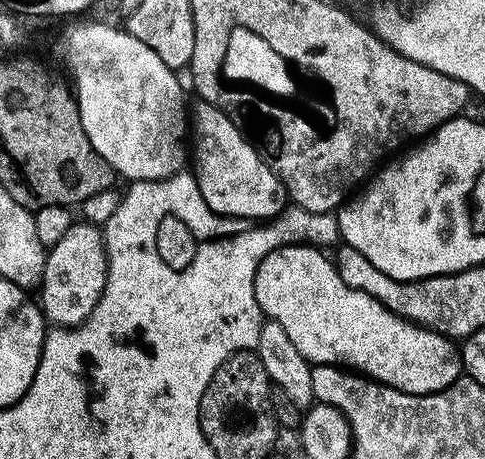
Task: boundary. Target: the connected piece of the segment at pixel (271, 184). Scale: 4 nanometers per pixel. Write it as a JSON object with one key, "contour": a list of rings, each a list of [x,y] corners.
{"contour":[[[203,101],[197,102],[197,104],[197,107],[193,106],[190,111],[190,135],[193,140],[196,138],[194,174],[206,205],[210,205],[210,209],[217,211],[219,215],[228,216],[232,221],[271,221],[275,219],[289,202],[288,193],[281,185],[280,178],[269,169],[264,158],[257,153],[248,140],[248,136],[238,126],[237,120],[220,107]]]}

